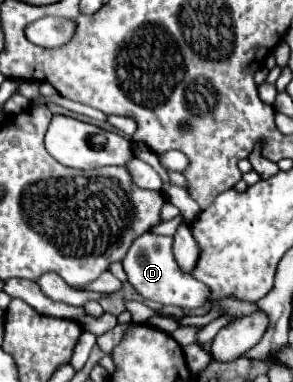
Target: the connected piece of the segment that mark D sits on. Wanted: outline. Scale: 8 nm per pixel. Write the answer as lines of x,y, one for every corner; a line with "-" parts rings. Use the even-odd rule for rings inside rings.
144,232
128,248
122,266
128,276
128,282
146,300
178,308
200,308
204,302
208,302
208,286
194,280
192,274
184,274
182,270
178,270
172,254
172,236
158,236
152,232

